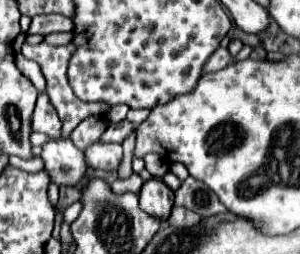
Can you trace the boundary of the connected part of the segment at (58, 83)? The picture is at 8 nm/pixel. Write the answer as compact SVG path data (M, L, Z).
M40 43L40 45L22 45L22 49L20 49L20 53L26 57L26 59L32 59L32 61L36 61L38 65L40 65L40 69L42 69L42 73L44 73L44 77L46 77L46 89L48 89L48 95L50 95L50 101L52 101L52 105L56 107L56 111L58 111L58 117L60 117L60 121L62 121L62 139L66 139L66 137L70 137L70 133L74 131L74 127L80 123L80 121L84 121L84 119L88 119L88 117L104 117L108 111L110 111L110 105L106 105L106 103L84 103L84 101L80 101L76 95L74 95L74 91L72 91L72 87L70 87L70 83L68 83L68 75L66 75L66 71L68 71L68 61L70 61L70 57L72 57L72 53L76 51L76 47L74 45L62 45L62 47L52 47L52 45L48 45L48 43Z

